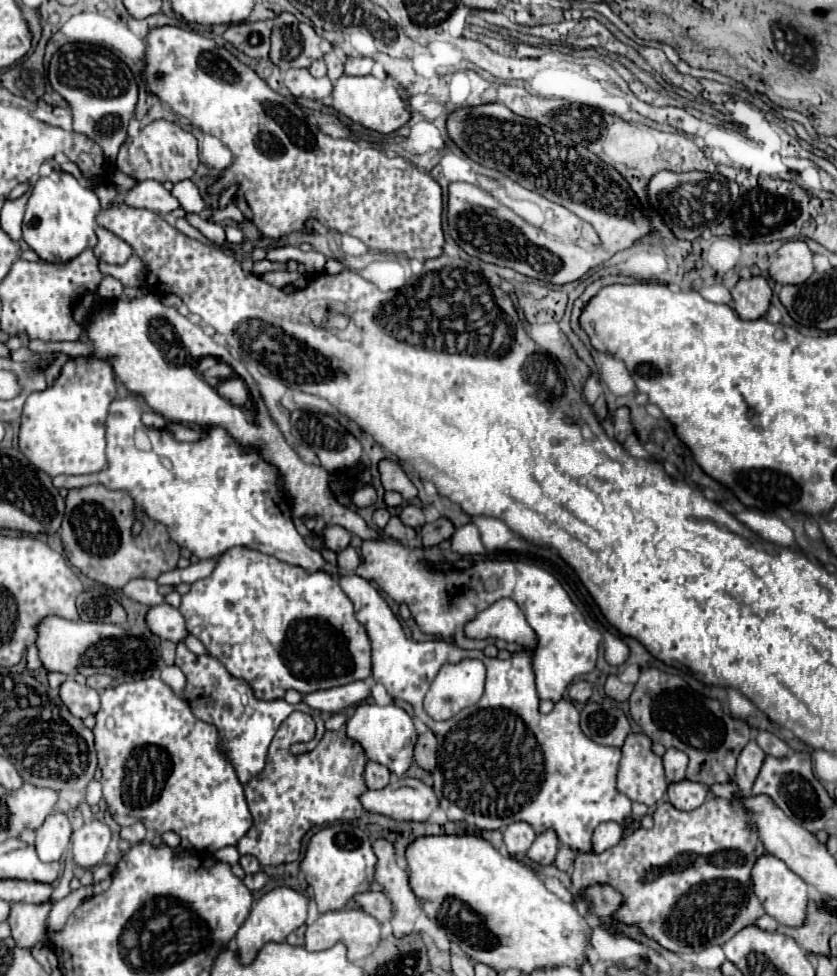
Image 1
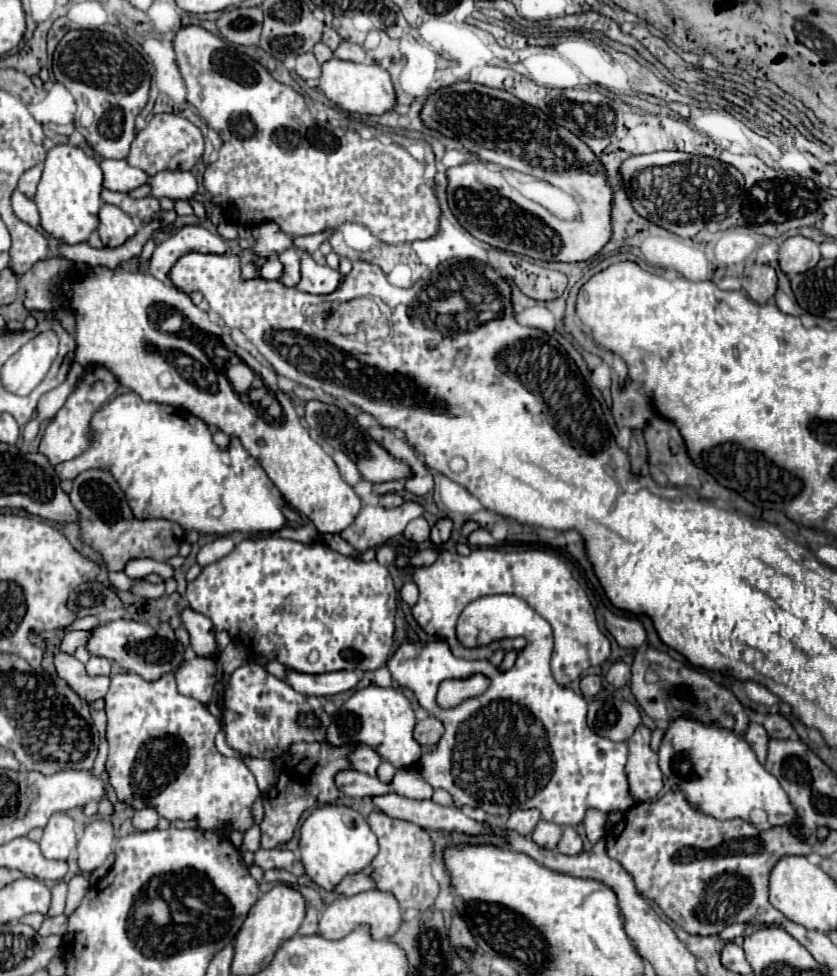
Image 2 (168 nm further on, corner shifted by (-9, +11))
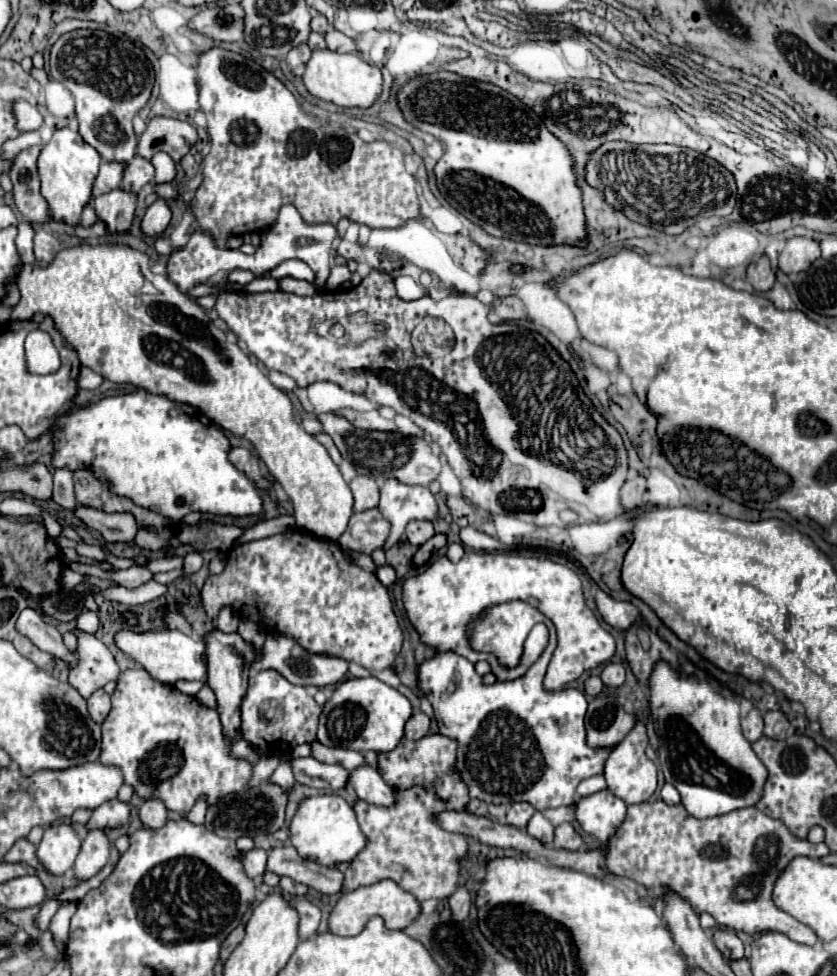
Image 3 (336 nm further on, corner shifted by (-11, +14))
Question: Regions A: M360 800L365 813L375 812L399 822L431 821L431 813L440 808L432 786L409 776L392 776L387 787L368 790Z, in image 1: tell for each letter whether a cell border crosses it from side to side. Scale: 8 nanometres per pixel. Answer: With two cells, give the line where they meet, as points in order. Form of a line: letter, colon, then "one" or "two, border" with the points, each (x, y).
A: one

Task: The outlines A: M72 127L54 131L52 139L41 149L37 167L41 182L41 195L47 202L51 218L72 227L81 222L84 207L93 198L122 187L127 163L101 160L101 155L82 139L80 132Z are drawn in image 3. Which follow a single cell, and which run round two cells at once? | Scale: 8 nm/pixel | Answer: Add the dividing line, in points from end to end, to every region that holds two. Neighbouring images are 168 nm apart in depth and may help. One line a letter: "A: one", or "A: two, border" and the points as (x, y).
A: two, border (101, 160), (91, 191), (93, 197)

